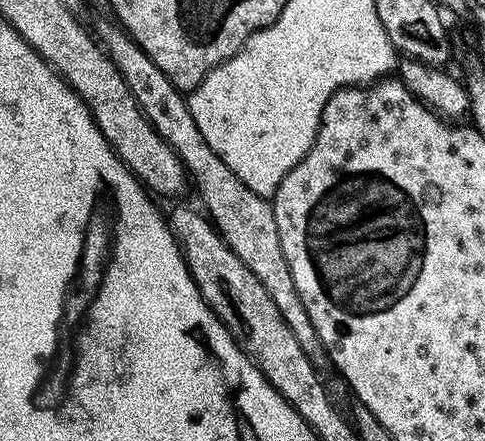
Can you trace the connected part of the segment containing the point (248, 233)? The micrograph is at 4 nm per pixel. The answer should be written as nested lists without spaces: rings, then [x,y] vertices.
[[[101,19],[95,28],[96,40],[108,53],[111,63],[115,63],[119,75],[123,75],[131,95],[135,95],[135,103],[151,127],[155,127],[157,134],[179,155],[192,188],[193,185],[197,188],[205,204],[203,209],[209,220],[224,237],[229,249],[243,259],[251,275],[263,283],[263,291],[267,291],[275,307],[279,307],[279,315],[283,315],[287,327],[291,327],[299,347],[303,347],[303,355],[307,355],[313,365],[328,366],[329,355],[315,331],[315,323],[311,323],[311,315],[307,315],[307,307],[303,307],[303,299],[299,299],[291,267],[287,267],[287,255],[283,255],[283,243],[279,239],[279,227],[275,227],[272,204],[266,198],[255,195],[255,191],[251,191],[251,187],[247,187],[247,183],[243,183],[243,179],[239,179],[239,175],[235,175],[235,171],[231,171],[231,167],[227,167],[227,163],[223,163],[223,159],[211,151],[195,119],[191,119],[186,94],[177,89],[175,83],[171,83],[171,79],[167,79],[167,75],[155,67],[155,63],[151,63],[147,51],[143,51],[143,47],[139,47],[139,43],[135,43],[133,36],[125,32],[120,24],[105,20],[109,19]]]

